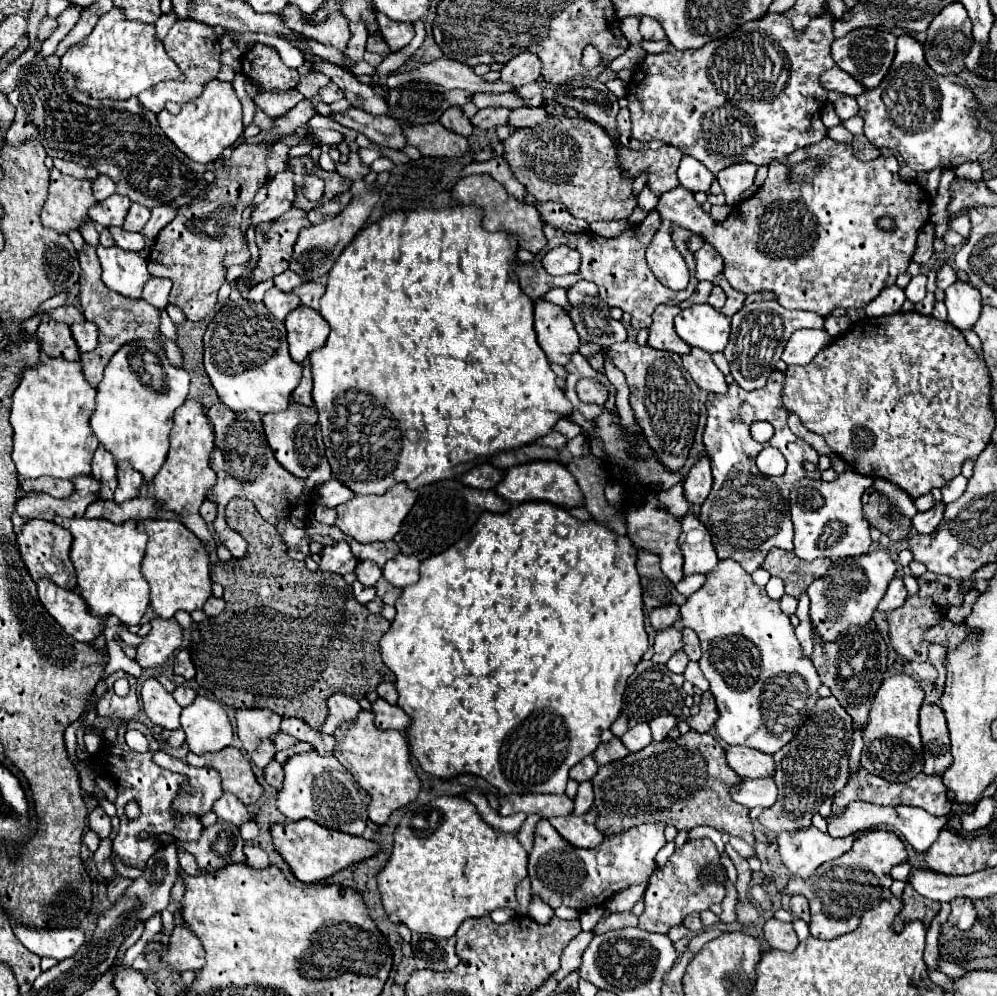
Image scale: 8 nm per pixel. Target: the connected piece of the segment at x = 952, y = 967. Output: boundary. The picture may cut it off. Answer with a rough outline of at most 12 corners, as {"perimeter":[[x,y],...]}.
{"perimeter":[[940,960],[938,970],[950,978],[964,978],[970,970]]}

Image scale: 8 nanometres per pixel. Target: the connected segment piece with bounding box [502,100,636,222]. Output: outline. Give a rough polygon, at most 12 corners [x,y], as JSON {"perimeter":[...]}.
{"perimeter":[[554,100],[502,142],[540,202],[586,222],[628,218],[632,178],[594,122]]}

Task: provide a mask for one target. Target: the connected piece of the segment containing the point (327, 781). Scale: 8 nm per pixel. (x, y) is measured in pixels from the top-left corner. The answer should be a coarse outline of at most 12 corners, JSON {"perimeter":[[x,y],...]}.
{"perimeter":[[334,756],[284,764],[288,820],[364,836],[372,798]]}

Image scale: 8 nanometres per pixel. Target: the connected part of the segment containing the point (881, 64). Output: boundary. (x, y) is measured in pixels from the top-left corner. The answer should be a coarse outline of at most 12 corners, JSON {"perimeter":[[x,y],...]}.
{"perimeter":[[856,28],[834,40],[832,58],[866,90],[882,82],[896,36]]}

